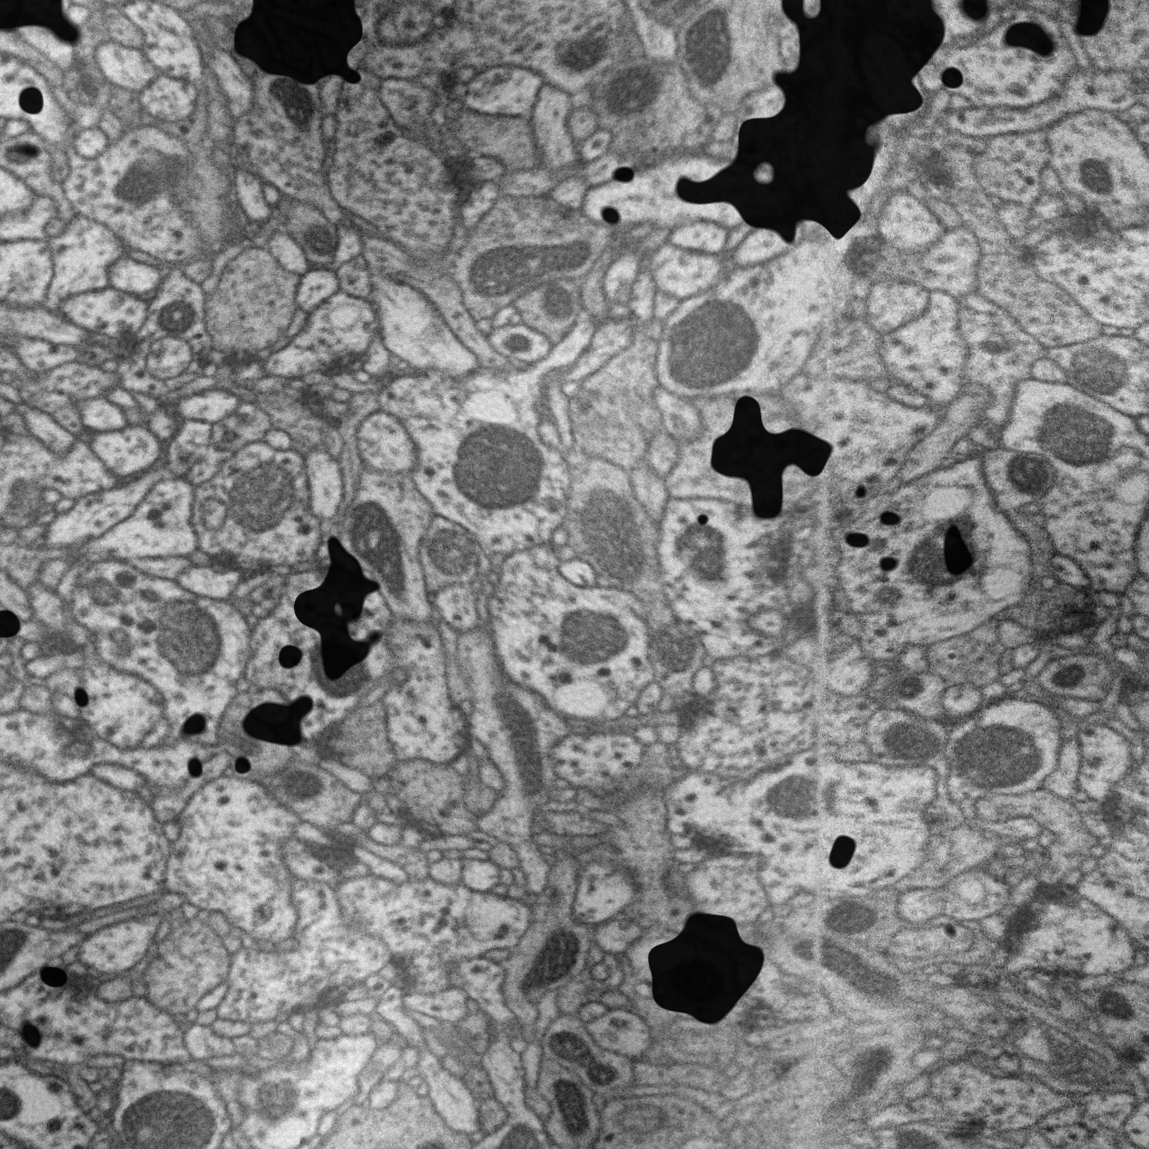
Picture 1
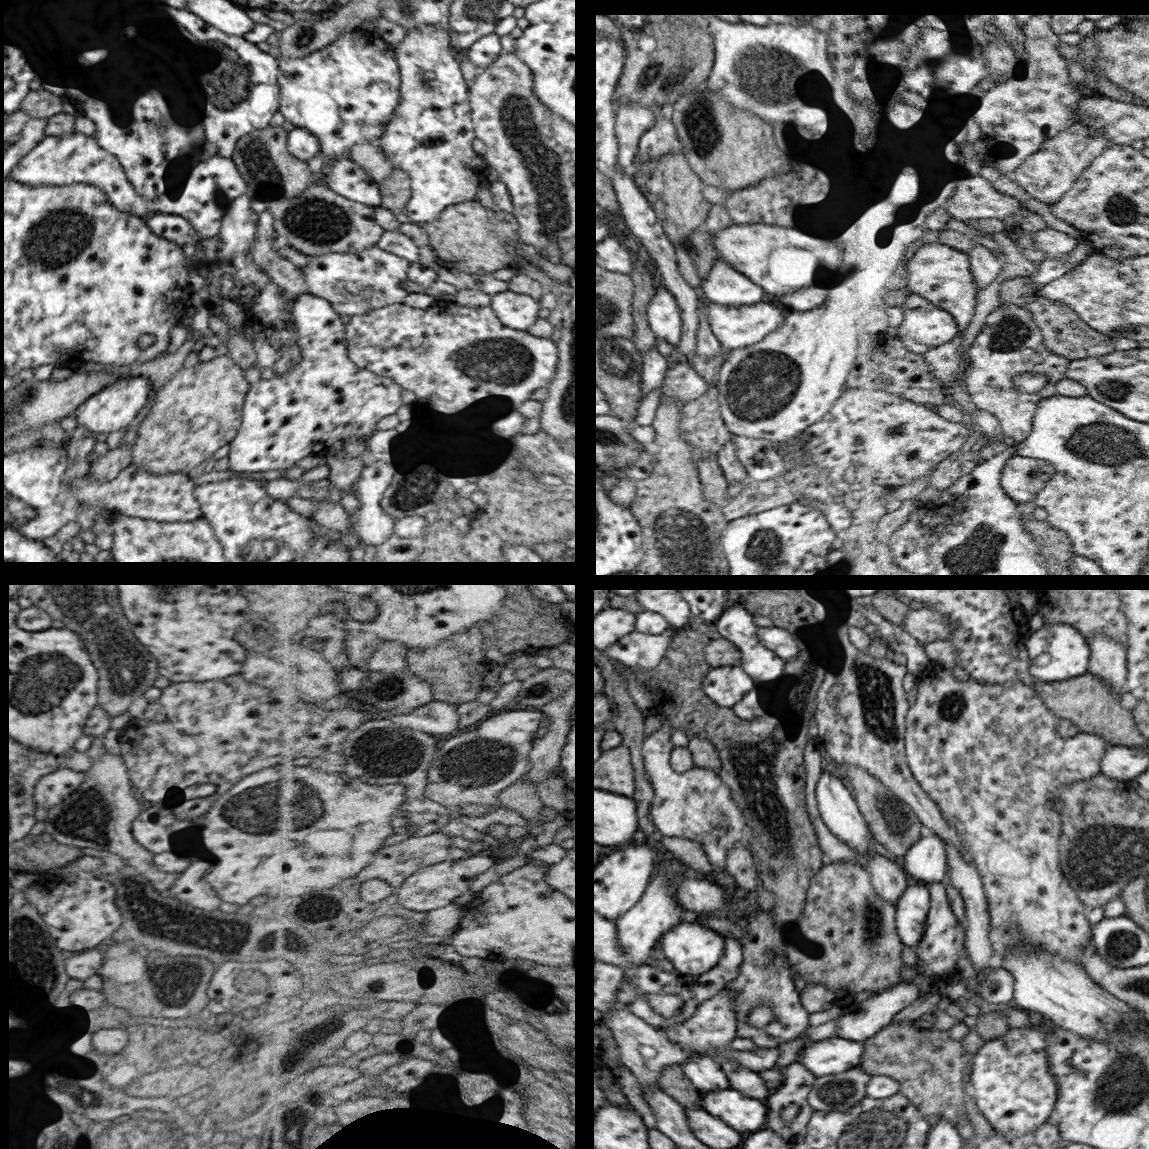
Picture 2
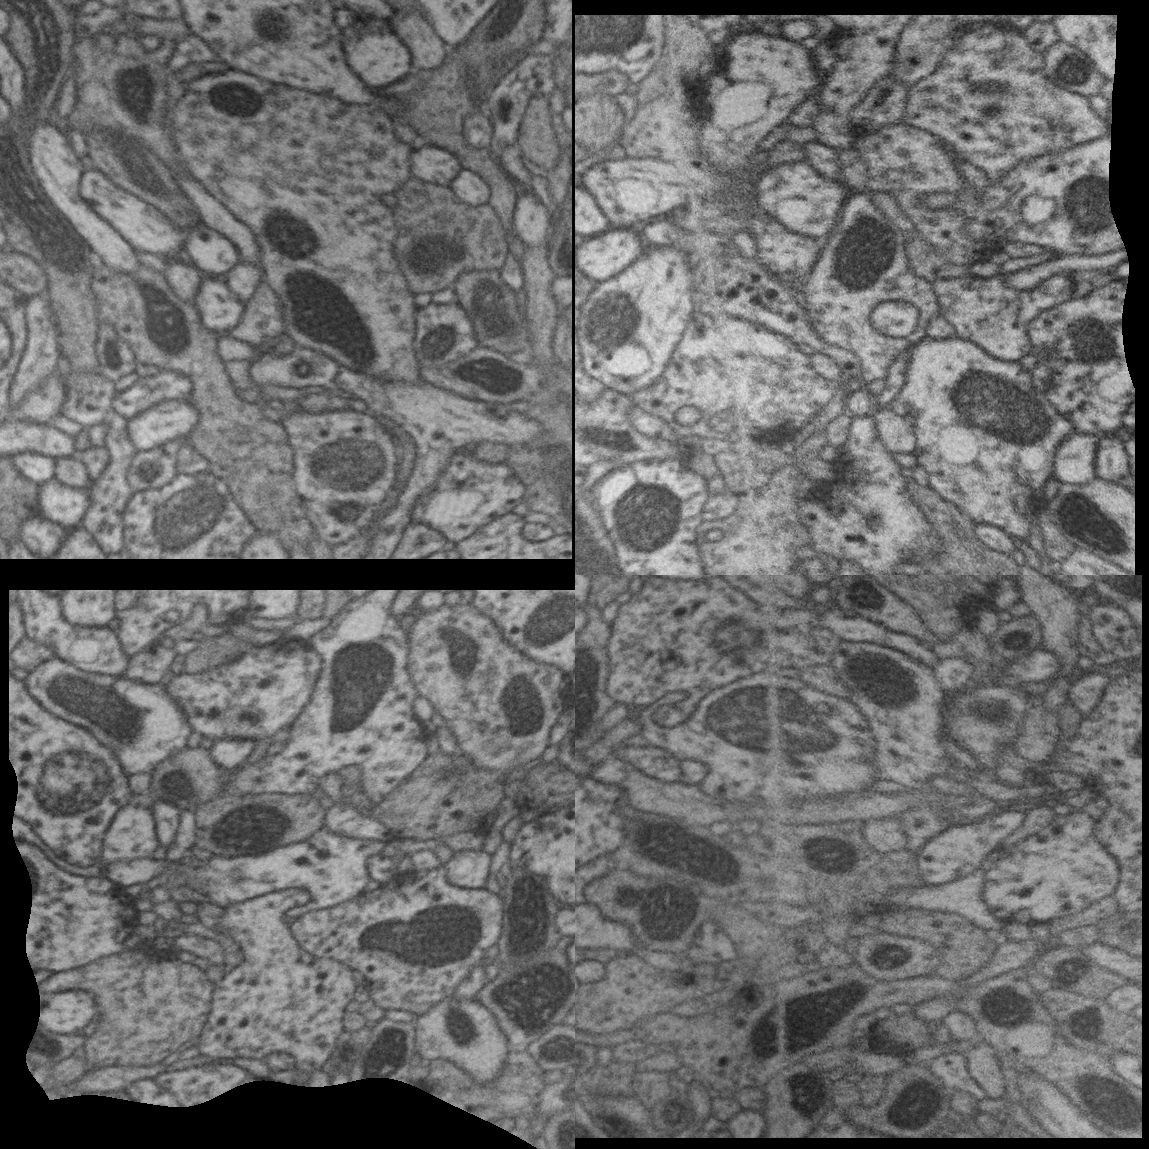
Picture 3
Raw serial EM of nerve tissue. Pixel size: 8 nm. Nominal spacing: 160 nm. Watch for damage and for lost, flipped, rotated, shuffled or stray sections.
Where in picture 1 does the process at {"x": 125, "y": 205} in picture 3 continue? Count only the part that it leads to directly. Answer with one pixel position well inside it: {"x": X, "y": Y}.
{"x": 248, "y": 187}

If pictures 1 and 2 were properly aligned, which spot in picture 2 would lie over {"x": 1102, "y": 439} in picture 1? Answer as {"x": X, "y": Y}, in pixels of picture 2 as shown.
{"x": 1109, "y": 444}

